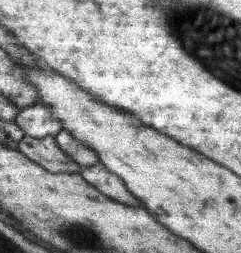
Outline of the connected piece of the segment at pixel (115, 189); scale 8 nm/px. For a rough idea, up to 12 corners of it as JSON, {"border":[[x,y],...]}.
{"border":[[98,162],[80,174],[109,198],[132,207],[141,200]]}

